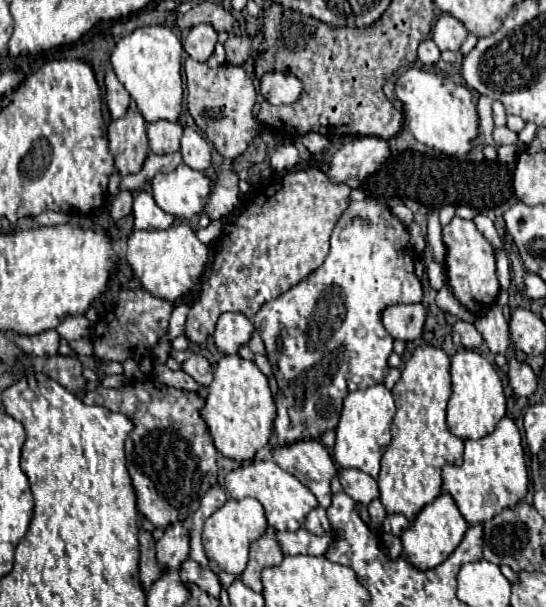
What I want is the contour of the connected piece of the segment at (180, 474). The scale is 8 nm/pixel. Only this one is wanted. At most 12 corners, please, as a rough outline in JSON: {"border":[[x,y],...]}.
{"border":[[157,380],[97,386],[83,402],[127,414],[137,508],[185,520],[217,482],[197,392]]}

